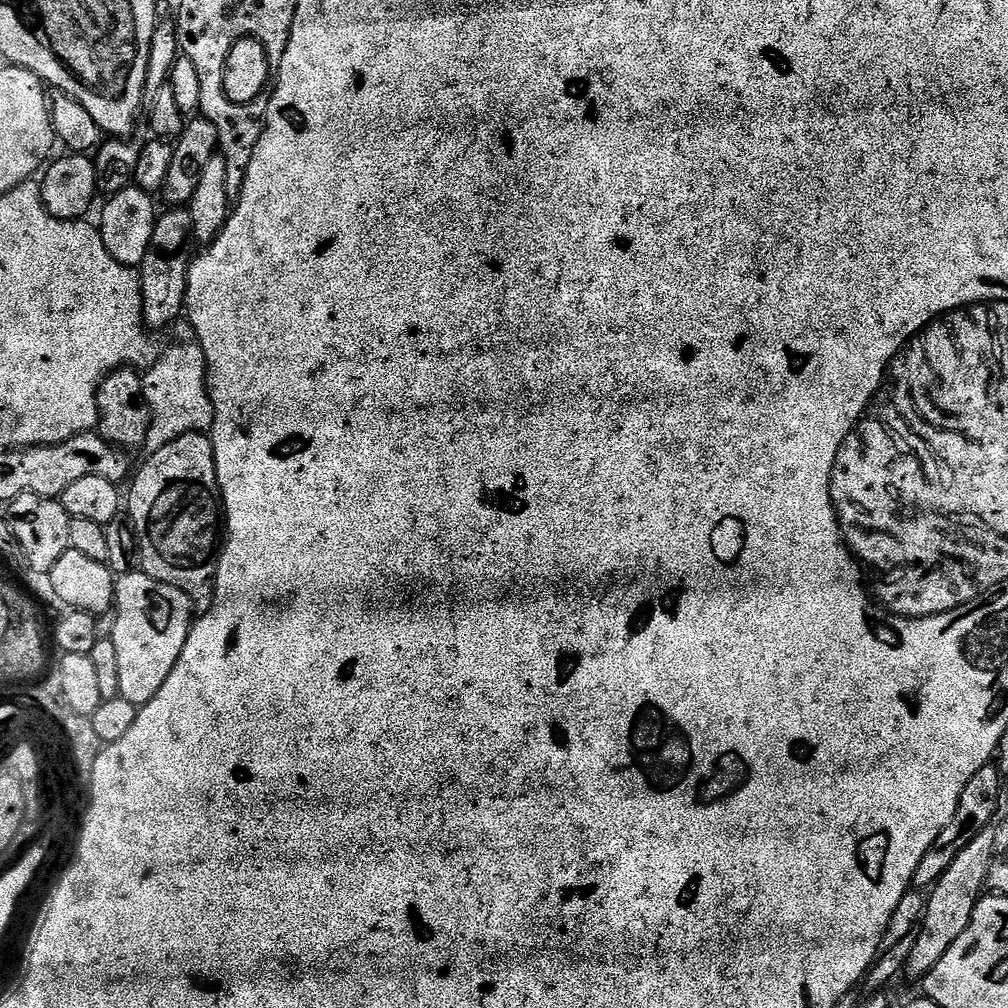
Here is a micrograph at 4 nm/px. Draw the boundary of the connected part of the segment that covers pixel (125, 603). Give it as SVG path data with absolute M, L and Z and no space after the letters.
M139 570L125 572L116 582L114 613L116 625L110 632L114 650L118 650L118 686L126 702L143 706L162 690L162 682L170 678L170 670L186 646L188 631L194 623L190 598L166 582L158 582Z

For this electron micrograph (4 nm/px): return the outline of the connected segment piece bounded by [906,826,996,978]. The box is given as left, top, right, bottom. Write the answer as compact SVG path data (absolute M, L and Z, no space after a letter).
M992 826L983 828L960 851L958 858L954 858L954 862L950 862L946 874L942 874L942 878L938 878L927 893L924 918L918 925L914 950L910 950L910 958L906 965L907 975L917 976L917 978L928 976L930 970L934 970L934 966L938 966L942 954L946 954L946 950L950 950L950 946L954 946L954 942L960 937L962 930L966 930L966 926L970 926L970 918L974 914L976 903L981 896L985 895L986 885L989 883L994 867L994 859L992 860L996 854L994 829L995 827Z

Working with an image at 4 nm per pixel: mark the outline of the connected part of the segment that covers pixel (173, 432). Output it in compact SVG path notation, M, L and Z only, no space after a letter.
M190 341L176 344L157 357L143 375L143 396L150 410L150 426L147 428L143 449L147 455L157 453L162 446L186 435L205 433L213 424L213 403L207 388L207 364L200 345Z

